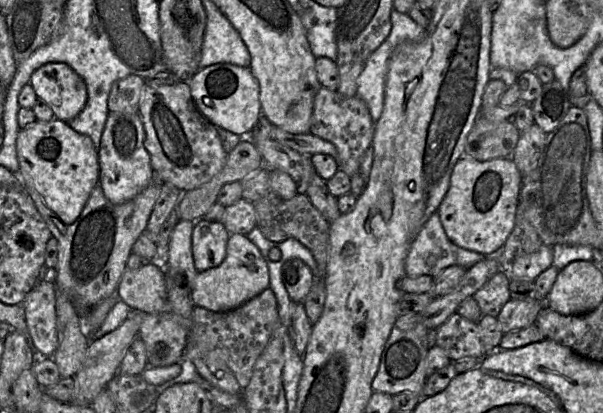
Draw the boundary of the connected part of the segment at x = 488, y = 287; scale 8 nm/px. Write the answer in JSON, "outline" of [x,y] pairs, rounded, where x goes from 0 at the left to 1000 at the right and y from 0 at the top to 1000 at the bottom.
{"outline":[[[829,654],[789,705],[784,717],[796,743],[799,763],[824,770],[836,738],[847,724],[844,685],[842,659]]]}

